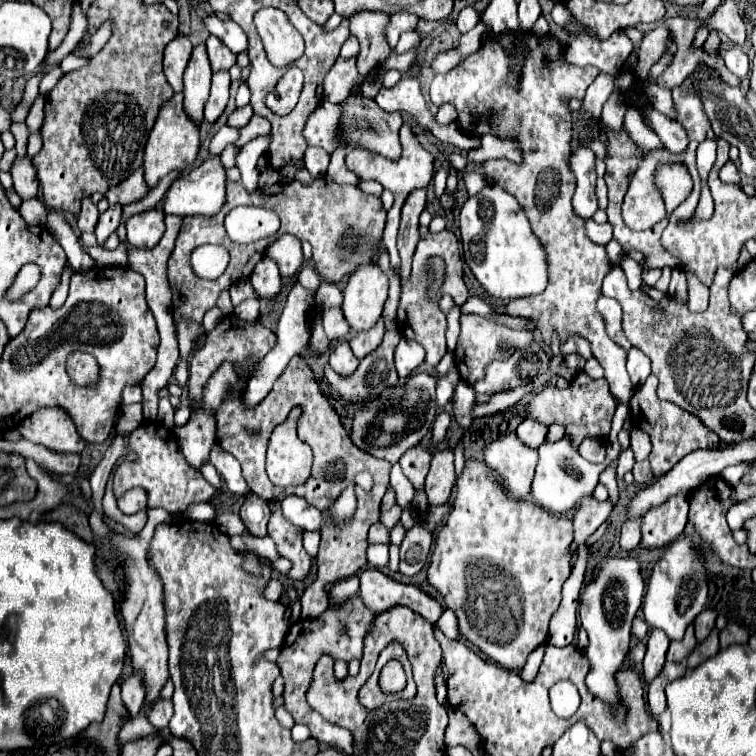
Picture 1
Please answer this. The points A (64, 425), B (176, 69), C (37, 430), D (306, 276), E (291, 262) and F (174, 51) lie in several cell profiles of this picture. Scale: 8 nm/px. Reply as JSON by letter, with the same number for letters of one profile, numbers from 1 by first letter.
{"A":1,"B":2,"C":1,"D":3,"E":4,"F":2}

